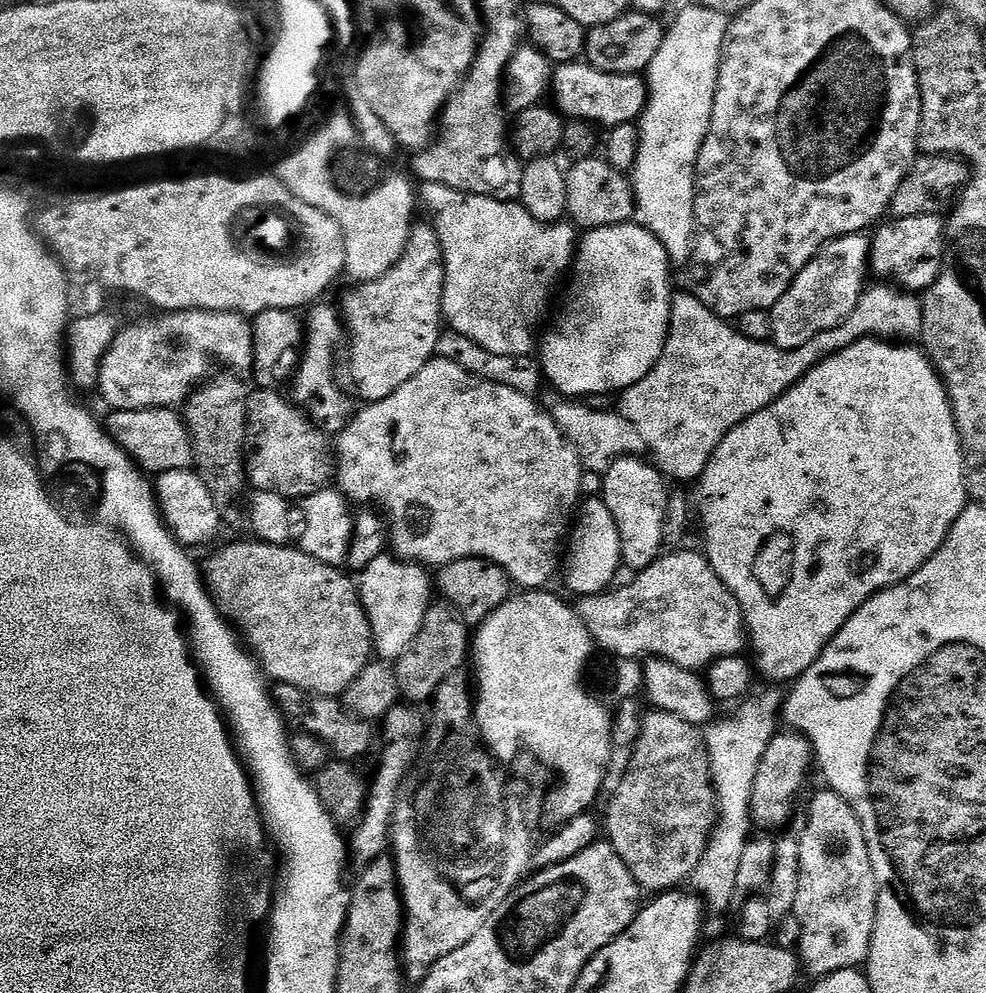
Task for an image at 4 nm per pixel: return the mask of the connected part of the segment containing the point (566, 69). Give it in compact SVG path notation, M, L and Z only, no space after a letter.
M587 62L561 63L555 69L550 88L553 93L556 91L555 107L565 117L572 116L568 118L592 126L605 124L608 130L631 124L629 116L637 121L643 116L648 104L648 86L643 75L615 76L609 72L600 72Z

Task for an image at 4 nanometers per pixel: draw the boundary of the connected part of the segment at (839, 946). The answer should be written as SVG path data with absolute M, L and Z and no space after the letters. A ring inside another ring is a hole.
M832 802L825 803L825 808L820 808L808 820L808 825L804 828L804 834L799 837L803 857L801 858L800 877L798 878L798 895L799 901L796 904L794 916L801 920L804 925L800 928L800 946L798 946L798 956L820 956L820 960L824 960L824 964L828 964L828 968L832 968L836 973L841 970L852 970L857 966L863 965L868 958L868 952L865 945L872 944L872 931L876 929L876 888L877 881L872 878L873 867L868 864L867 858L864 856L863 847L860 844L859 834L856 832L855 824L851 820L849 814ZM828 840L850 840L848 844L848 854L844 856L830 856L830 842Z

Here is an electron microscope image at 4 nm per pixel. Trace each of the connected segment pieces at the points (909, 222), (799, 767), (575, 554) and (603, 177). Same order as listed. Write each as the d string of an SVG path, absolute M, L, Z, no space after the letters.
M927 214L900 219L892 218L885 228L877 227L876 237L870 240L871 271L897 280L892 282L912 294L931 288L940 277L942 271L940 263L943 262L944 256L946 260L945 221L939 220L938 217L939 215L936 214Z
M794 731L777 734L762 755L757 777L752 783L752 823L757 829L780 828L788 820L788 815L796 808L800 787L808 780L808 771L814 761L814 749L806 737Z
M601 497L587 498L583 501L584 508L580 514L580 520L570 536L566 556L568 566L566 568L566 580L572 590L576 590L581 595L593 596L606 592L613 584L612 580L616 576L618 566L621 567L622 557L620 555L620 535L617 524L609 512L609 508L604 504Z
M589 158L586 160L575 161L567 169L566 175L568 177L568 210L566 213L567 219L573 225L584 228L583 230L599 230L611 226L624 226L629 223L628 219L633 219L636 211L636 197L632 191L632 185L629 177L625 173L620 172L617 168L612 167L607 159Z

